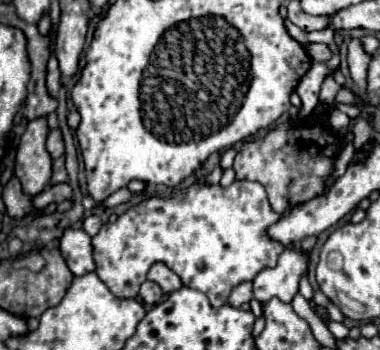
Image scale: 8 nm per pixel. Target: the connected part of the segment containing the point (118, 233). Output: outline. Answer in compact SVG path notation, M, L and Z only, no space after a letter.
M234 180L230 186L220 184L192 184L178 190L166 198L148 198L126 210L116 222L106 222L100 232L92 238L96 274L118 298L138 298L140 286L146 282L146 274L152 264L162 262L174 270L182 284L200 290L208 296L214 308L224 306L228 292L242 282L254 280L254 276L264 268L274 268L280 252L286 250L284 244L268 236L268 228L282 218L270 202L262 184L250 180Z

